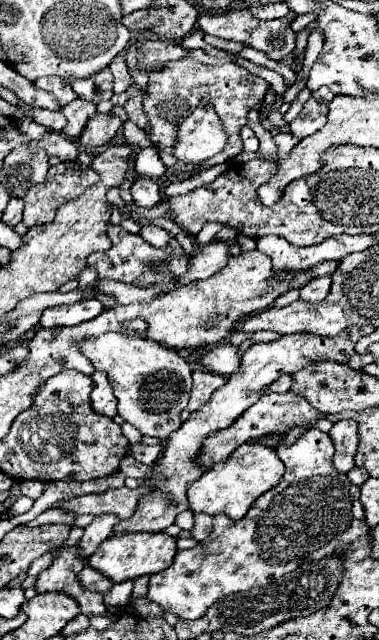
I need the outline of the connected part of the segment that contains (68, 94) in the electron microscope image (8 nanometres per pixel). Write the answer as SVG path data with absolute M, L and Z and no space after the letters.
M42 77L42 79L34 81L34 85L46 89L50 93L54 93L62 101L62 105L66 105L66 103L70 103L70 101L76 99L76 93L72 91L70 83L64 81L64 79L60 79L60 77Z

